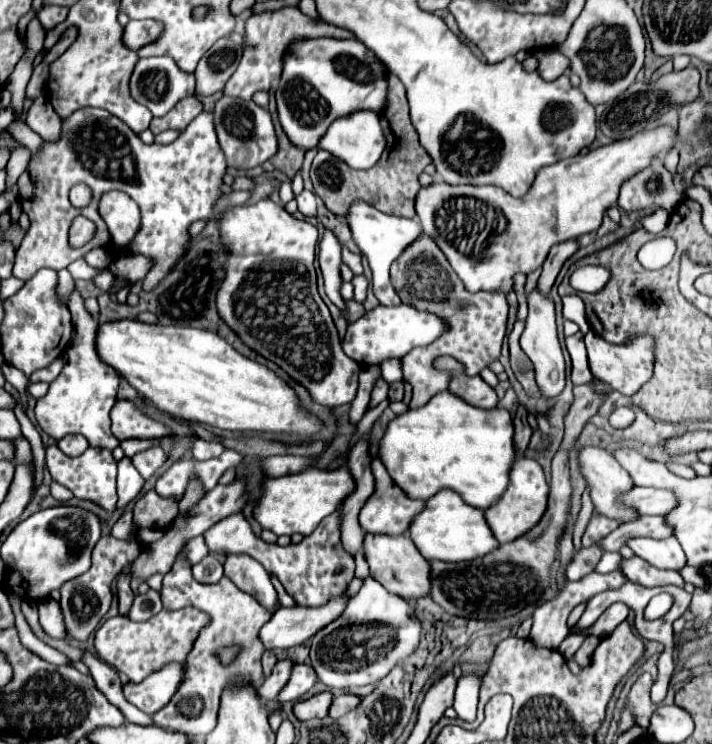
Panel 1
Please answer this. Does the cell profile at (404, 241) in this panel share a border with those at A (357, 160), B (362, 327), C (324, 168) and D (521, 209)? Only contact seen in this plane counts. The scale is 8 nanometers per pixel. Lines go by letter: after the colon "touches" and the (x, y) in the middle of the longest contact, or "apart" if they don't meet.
A: apart
B: touches (390, 305)
C: touches (378, 209)
D: touches (420, 224)

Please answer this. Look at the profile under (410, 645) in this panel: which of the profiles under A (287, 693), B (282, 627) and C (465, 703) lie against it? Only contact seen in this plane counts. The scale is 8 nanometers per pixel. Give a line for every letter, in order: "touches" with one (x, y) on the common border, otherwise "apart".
A: touches (315, 672)
B: touches (332, 621)
C: apart

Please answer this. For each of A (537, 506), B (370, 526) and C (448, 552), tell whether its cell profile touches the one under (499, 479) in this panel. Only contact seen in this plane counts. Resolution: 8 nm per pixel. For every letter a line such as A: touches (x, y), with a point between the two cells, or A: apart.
A: touches (505, 486)
B: touches (397, 484)
C: touches (457, 495)

